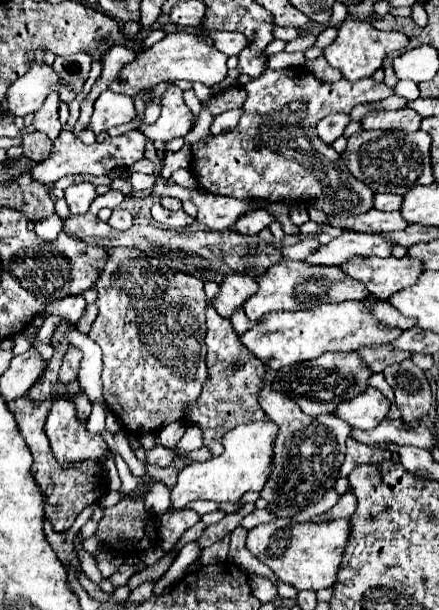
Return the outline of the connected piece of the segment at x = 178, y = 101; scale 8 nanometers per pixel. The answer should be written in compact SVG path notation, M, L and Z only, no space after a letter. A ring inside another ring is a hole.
M169 85L167 91L163 93L163 99L161 99L161 117L153 123L153 125L147 125L145 121L141 121L139 125L139 131L149 137L151 141L171 141L175 137L185 137L191 129L193 129L193 123L195 123L195 115L189 111L189 107L185 105L183 101L183 91L177 87L177 85Z

